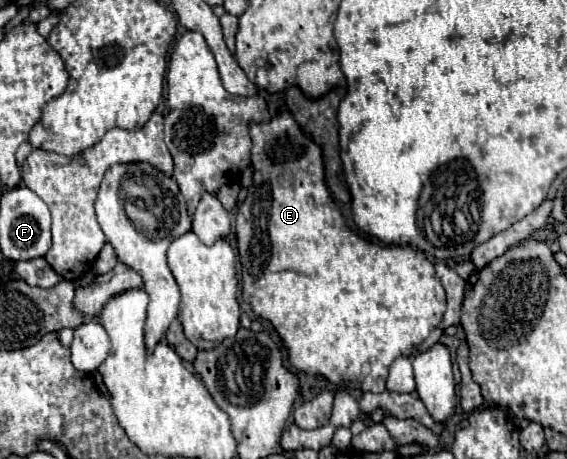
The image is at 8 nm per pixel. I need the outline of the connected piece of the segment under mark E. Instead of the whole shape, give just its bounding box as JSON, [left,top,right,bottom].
[235,113,445,393]

